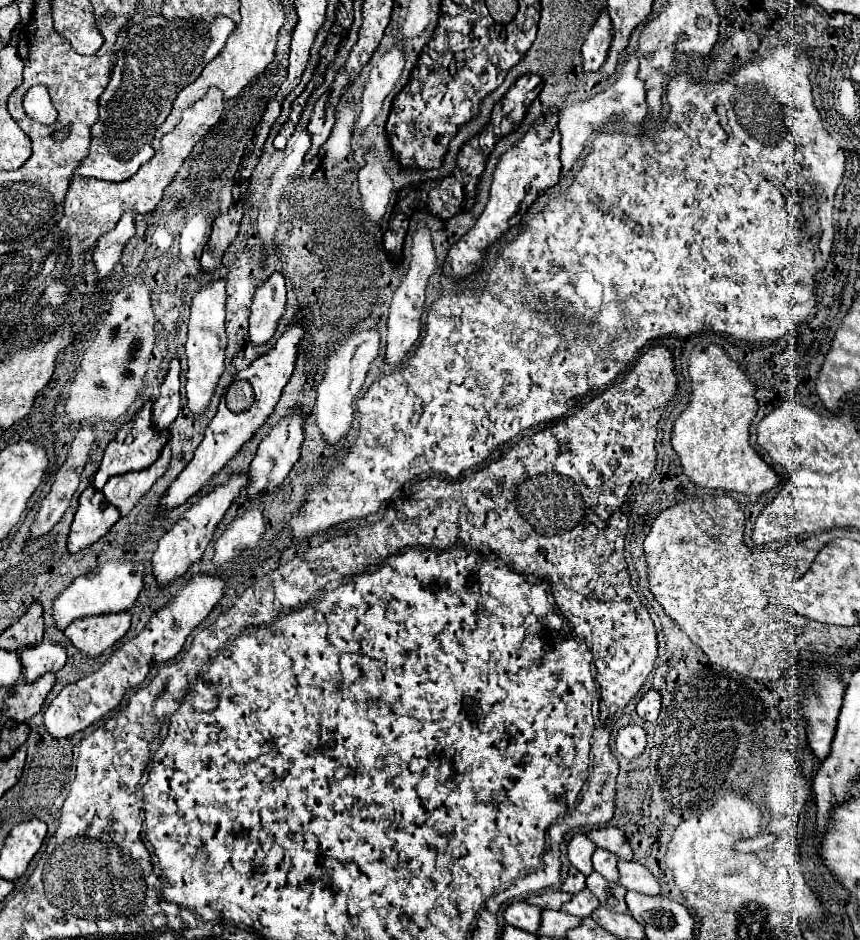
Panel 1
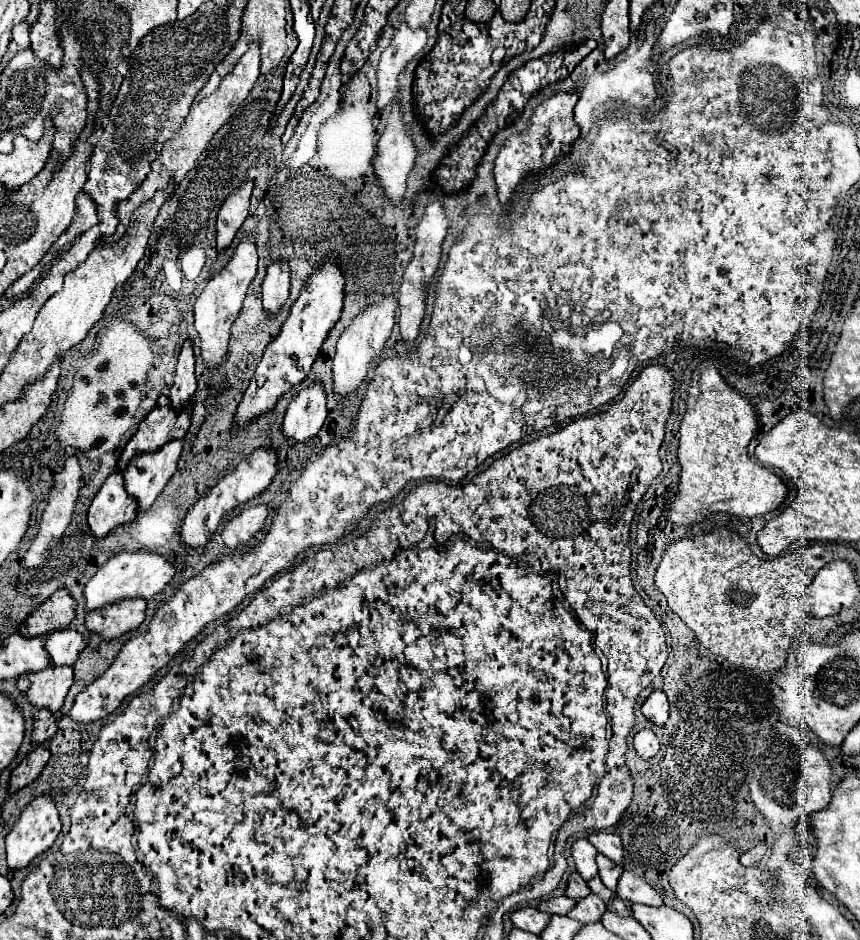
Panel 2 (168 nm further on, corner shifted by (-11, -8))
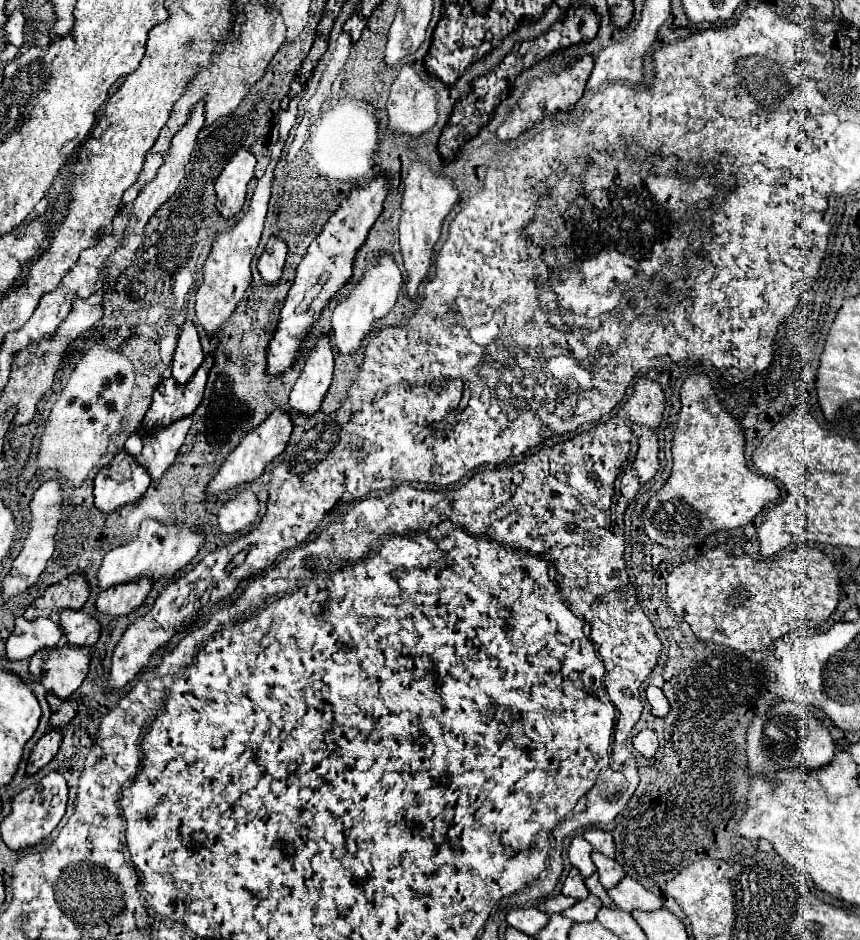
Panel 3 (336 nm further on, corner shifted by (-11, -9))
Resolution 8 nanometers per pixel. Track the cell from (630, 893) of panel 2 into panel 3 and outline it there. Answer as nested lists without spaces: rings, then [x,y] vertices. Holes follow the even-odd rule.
[[[623,877],[619,885],[607,891],[609,897],[617,903],[619,909],[623,911],[633,911],[633,909],[643,909],[643,911],[655,911],[663,907],[663,899],[653,895],[649,889],[633,881],[631,877]]]

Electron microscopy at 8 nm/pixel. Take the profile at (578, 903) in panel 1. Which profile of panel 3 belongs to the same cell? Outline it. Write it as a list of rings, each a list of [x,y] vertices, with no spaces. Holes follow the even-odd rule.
[[[589,895],[587,899],[577,901],[573,907],[569,907],[567,911],[563,911],[561,915],[563,915],[563,917],[569,917],[569,919],[573,919],[573,921],[593,921],[595,915],[597,915],[597,911],[601,909],[601,905],[603,905],[603,903],[601,903],[599,897]]]

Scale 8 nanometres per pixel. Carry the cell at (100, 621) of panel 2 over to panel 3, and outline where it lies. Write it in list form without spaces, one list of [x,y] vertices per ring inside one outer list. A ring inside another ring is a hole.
[[[137,579],[131,583],[101,591],[95,607],[99,613],[111,615],[111,617],[129,615],[141,607],[141,603],[145,601],[149,591],[151,591],[151,581],[149,579]]]

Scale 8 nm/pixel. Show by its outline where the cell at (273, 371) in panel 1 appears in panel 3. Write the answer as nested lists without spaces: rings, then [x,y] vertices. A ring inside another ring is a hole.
[[[377,177],[371,179],[357,189],[349,193],[349,197],[341,203],[341,207],[333,213],[333,217],[327,221],[323,231],[317,235],[317,239],[307,249],[305,259],[297,267],[295,281],[289,289],[289,295],[285,299],[285,305],[281,309],[281,319],[277,325],[277,331],[267,347],[267,375],[279,377],[285,371],[289,371],[297,359],[299,349],[307,341],[311,327],[319,321],[323,309],[329,305],[329,301],[345,287],[345,283],[351,279],[353,273],[353,261],[357,257],[359,247],[365,243],[365,237],[375,223],[375,219],[381,213],[383,199],[387,197],[389,179]]]

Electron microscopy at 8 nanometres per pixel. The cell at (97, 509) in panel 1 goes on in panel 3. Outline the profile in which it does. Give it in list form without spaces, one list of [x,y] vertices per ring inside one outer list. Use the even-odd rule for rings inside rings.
[[[119,453],[95,477],[95,507],[101,513],[113,513],[127,503],[137,503],[149,487],[149,473],[127,453]]]

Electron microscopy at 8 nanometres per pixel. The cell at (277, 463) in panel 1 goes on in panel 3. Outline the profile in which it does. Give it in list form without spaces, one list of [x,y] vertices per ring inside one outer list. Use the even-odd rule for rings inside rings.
[[[321,337],[313,351],[309,353],[303,373],[291,389],[289,407],[291,411],[311,417],[321,409],[325,393],[331,385],[333,377],[333,353],[329,347],[329,339]]]

